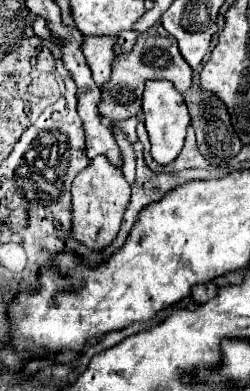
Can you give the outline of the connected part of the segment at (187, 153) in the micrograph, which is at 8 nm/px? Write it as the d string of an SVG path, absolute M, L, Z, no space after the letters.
M140 128L138 138L144 142L144 158L146 158L146 164L148 164L154 172L180 172L180 170L186 170L186 168L210 168L210 162L208 162L208 160L198 152L196 138L194 138L194 130L192 130L192 128L188 128L186 144L184 144L184 148L182 148L180 156L178 156L172 164L168 164L168 166L156 166L156 162L152 160L146 130L142 130L142 128Z

